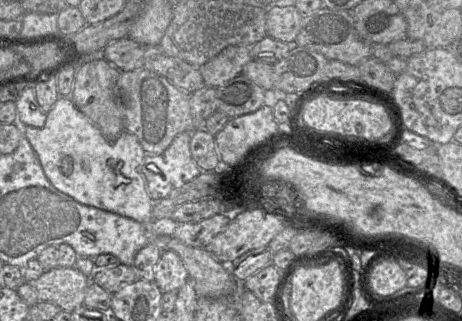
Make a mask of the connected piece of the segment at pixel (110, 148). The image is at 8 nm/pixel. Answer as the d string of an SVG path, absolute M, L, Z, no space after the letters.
M60 96L47 112L44 126L42 128L26 126L25 136L38 157L46 177L59 191L81 204L116 213L140 223L157 220L151 217L153 200L147 192L142 175L142 163L147 154L132 133L125 130L117 139L109 141L75 106L70 97Z

